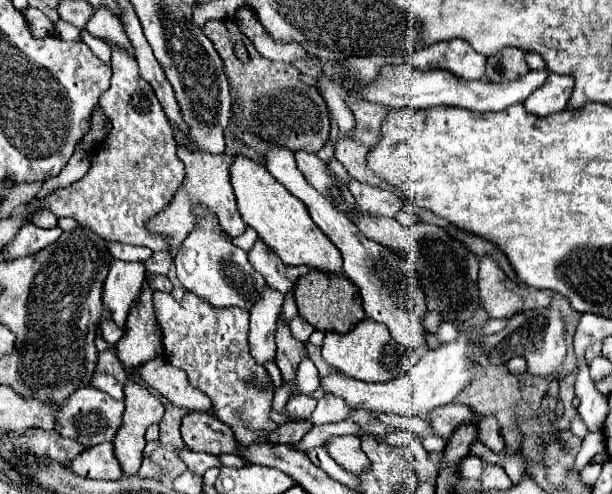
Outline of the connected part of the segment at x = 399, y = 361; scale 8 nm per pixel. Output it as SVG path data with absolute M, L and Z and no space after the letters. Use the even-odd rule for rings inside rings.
M364 319L362 323L358 323L352 331L340 335L340 333L326 333L324 343L322 343L322 357L340 373L360 379L360 381L370 381L370 383L382 383L382 381L390 381L396 379L402 373L408 373L410 367L420 359L426 351L418 349L416 354L408 351L406 347L402 347L400 343L396 343L390 333L386 331L386 327L382 327L382 323L372 321L372 319Z

